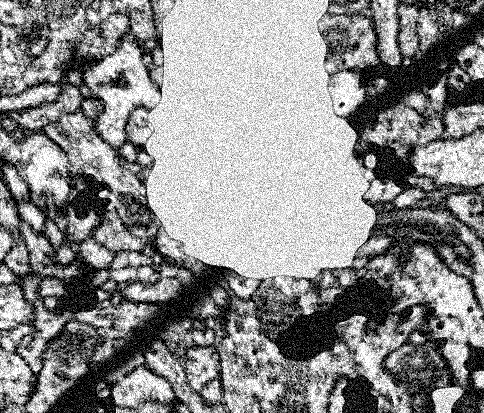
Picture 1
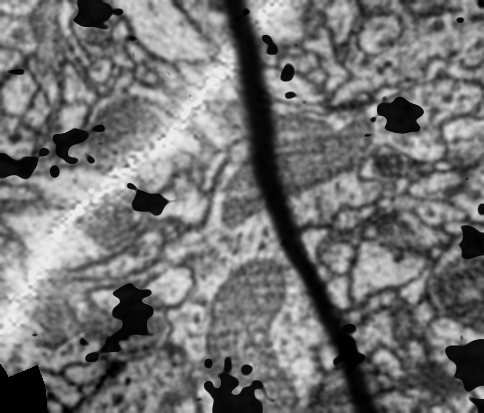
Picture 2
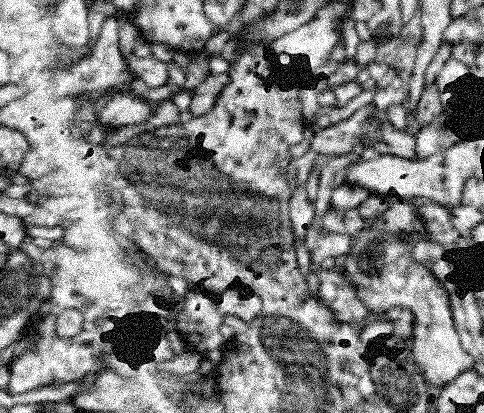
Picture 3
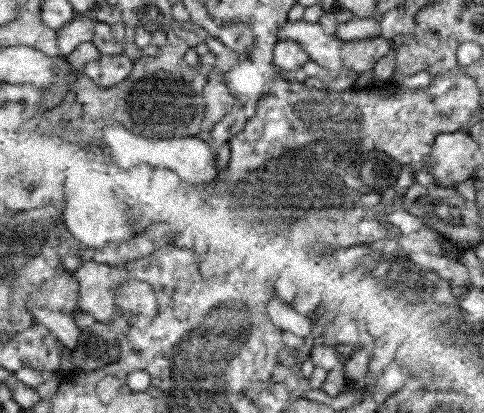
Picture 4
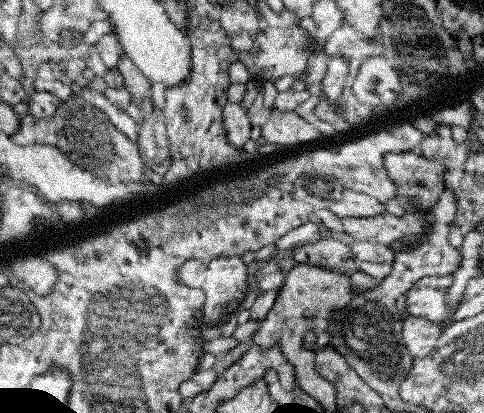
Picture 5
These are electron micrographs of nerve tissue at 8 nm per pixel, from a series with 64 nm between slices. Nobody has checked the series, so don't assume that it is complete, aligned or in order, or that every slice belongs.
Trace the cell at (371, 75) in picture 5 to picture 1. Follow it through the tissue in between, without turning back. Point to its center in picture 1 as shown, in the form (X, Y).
(133, 1)

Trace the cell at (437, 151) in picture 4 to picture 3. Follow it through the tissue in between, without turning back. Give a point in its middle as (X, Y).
(1, 148)

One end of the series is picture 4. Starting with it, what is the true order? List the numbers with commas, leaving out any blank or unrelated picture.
4, 2, 5, 3, 1

